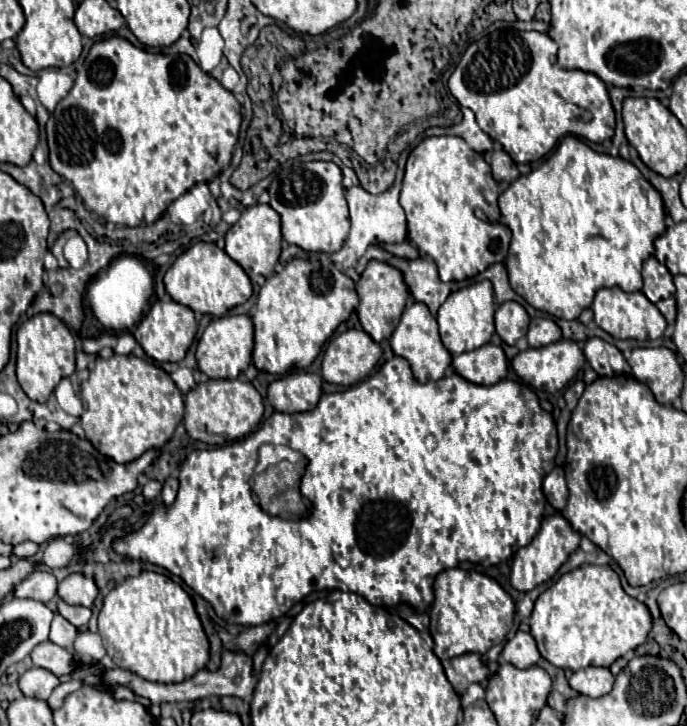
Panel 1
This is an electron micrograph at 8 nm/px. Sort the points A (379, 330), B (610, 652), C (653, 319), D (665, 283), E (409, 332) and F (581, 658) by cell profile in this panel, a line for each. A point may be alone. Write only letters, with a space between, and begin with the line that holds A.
A
B F
C
D
E

